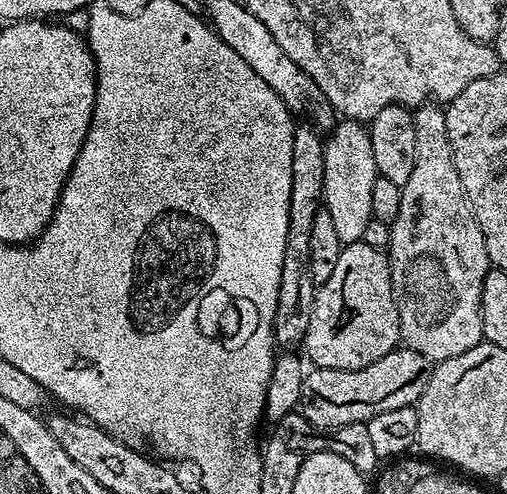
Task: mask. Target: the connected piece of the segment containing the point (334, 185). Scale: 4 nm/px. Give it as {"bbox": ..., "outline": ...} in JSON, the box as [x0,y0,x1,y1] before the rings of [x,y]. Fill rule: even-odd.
{"bbox":[323,119,377,246],"outline":[[[341,119],[332,126],[330,137],[324,138],[325,158],[323,159],[324,212],[331,215],[335,232],[342,246],[361,240],[367,223],[373,220],[371,211],[371,186],[377,178],[375,154],[371,151],[368,128],[360,121]]]}

